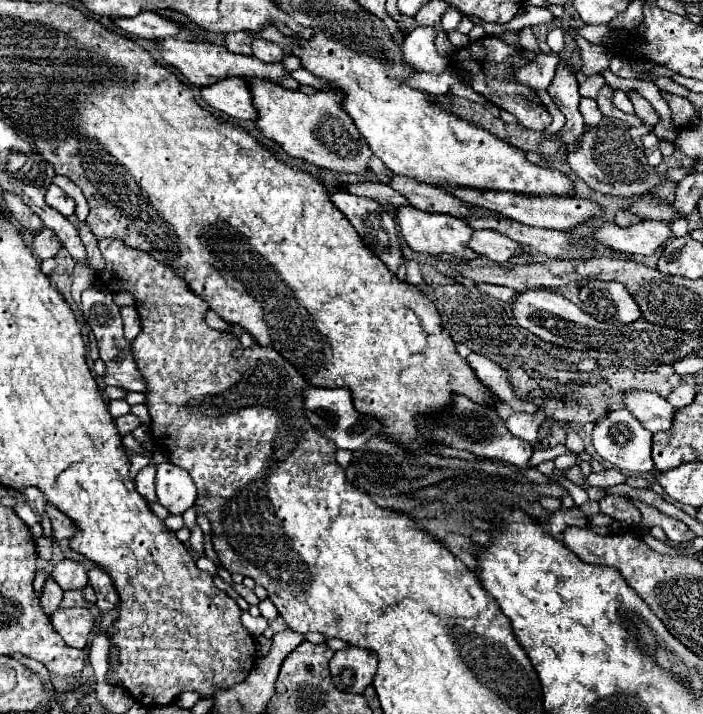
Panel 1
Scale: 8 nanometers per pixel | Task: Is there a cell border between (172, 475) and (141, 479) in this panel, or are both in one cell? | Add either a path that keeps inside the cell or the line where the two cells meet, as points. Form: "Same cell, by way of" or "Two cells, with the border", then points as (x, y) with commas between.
Two cells, with the border (156, 466), (157, 472), (155, 475), (155, 489), (158, 502)

